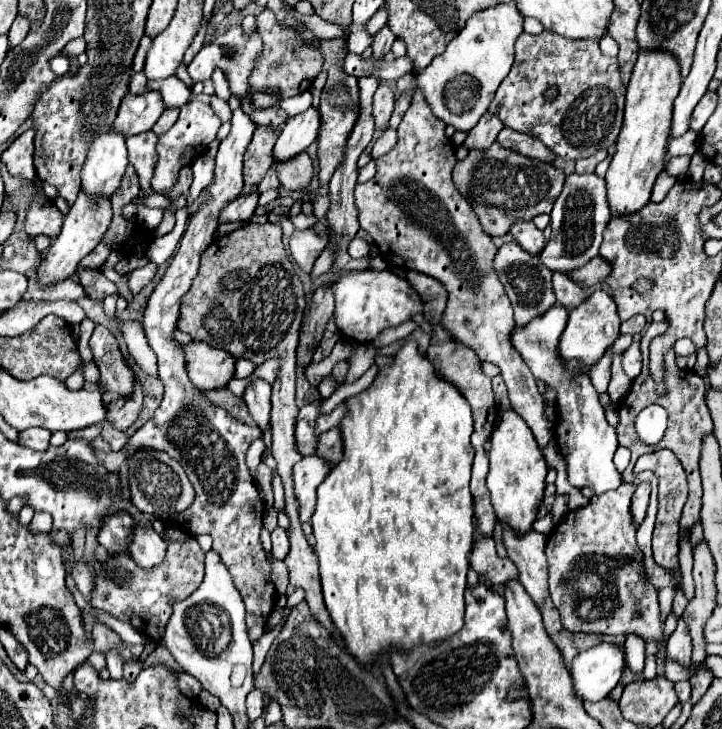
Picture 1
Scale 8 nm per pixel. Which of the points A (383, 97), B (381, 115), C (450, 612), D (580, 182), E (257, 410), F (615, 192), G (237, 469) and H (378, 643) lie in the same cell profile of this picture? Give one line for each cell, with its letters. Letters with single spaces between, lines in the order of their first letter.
A B
C H
D
E
F
G

